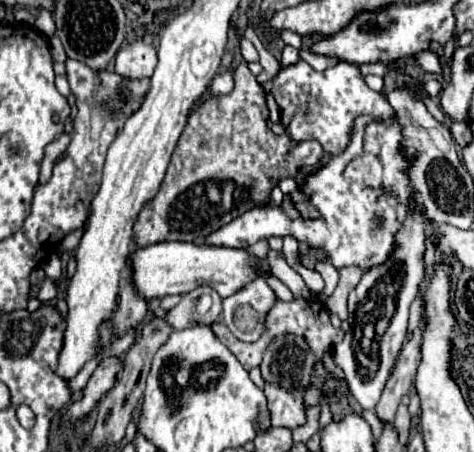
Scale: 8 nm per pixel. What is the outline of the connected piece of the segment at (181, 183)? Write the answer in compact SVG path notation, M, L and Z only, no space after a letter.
M246 63L236 67L236 85L232 93L220 95L216 99L208 97L200 103L200 107L190 115L188 125L178 141L176 151L172 153L172 161L168 165L166 177L162 181L162 189L156 197L142 209L138 221L134 223L134 241L138 247L148 247L160 241L186 241L198 243L212 231L230 223L232 219L244 215L254 207L268 207L270 193L276 183L284 177L296 177L302 165L318 165L322 157L322 147L318 141L306 141L302 145L290 145L286 135L274 135L266 125L269 110L266 103L264 87L250 73Z

